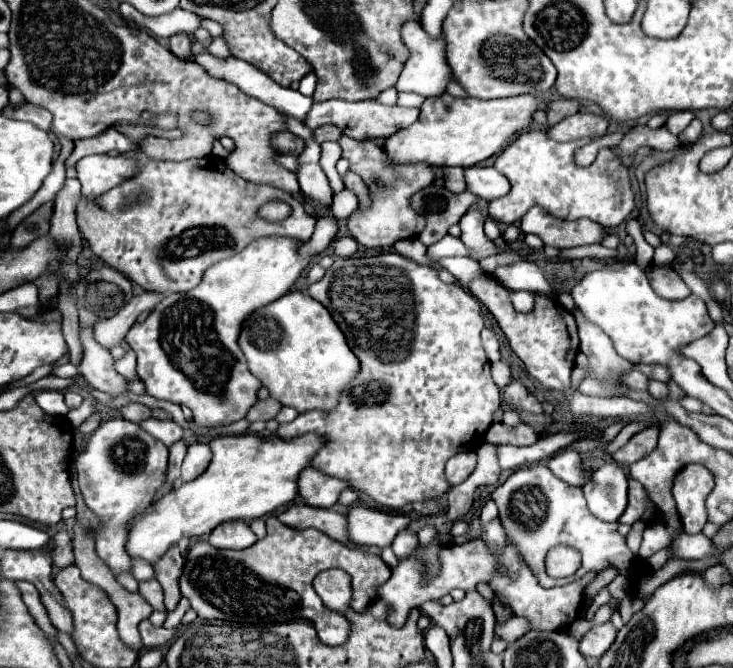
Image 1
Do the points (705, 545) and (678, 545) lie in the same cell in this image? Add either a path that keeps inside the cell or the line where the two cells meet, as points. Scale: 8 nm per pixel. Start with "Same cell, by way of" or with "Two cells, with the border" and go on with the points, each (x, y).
Same cell, by way of (691, 549)

